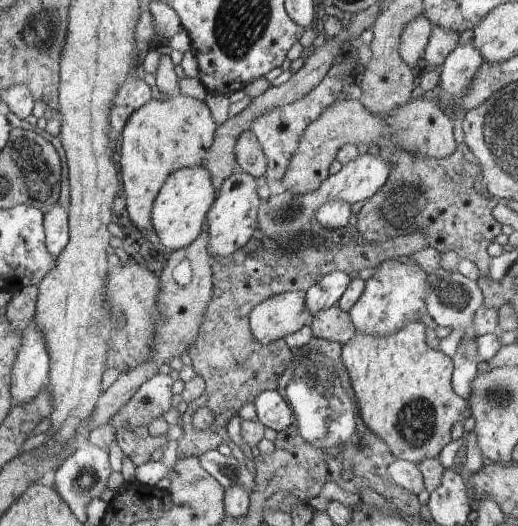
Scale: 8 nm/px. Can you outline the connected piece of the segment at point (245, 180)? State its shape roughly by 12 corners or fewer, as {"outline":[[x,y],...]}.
{"outline":[[237,170],[206,215],[213,260],[241,252],[263,200]]}

